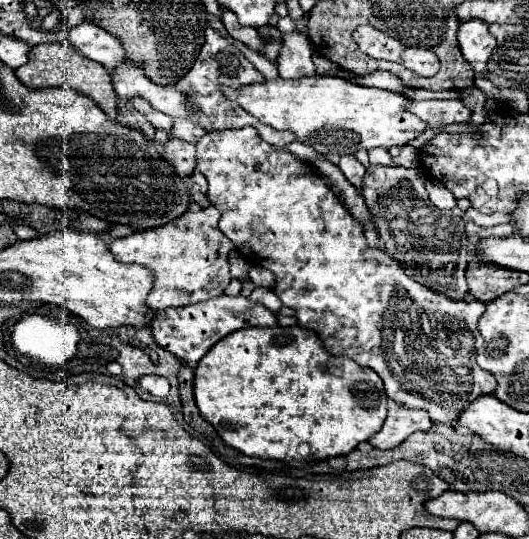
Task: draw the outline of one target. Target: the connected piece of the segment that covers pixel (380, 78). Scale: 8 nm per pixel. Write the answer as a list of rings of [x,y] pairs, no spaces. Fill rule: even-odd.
[[[373,73],[369,77],[357,77],[357,81],[361,85],[371,85],[371,87],[381,87],[387,91],[403,91],[409,89],[407,85],[403,85],[399,79],[395,79],[391,73]]]

